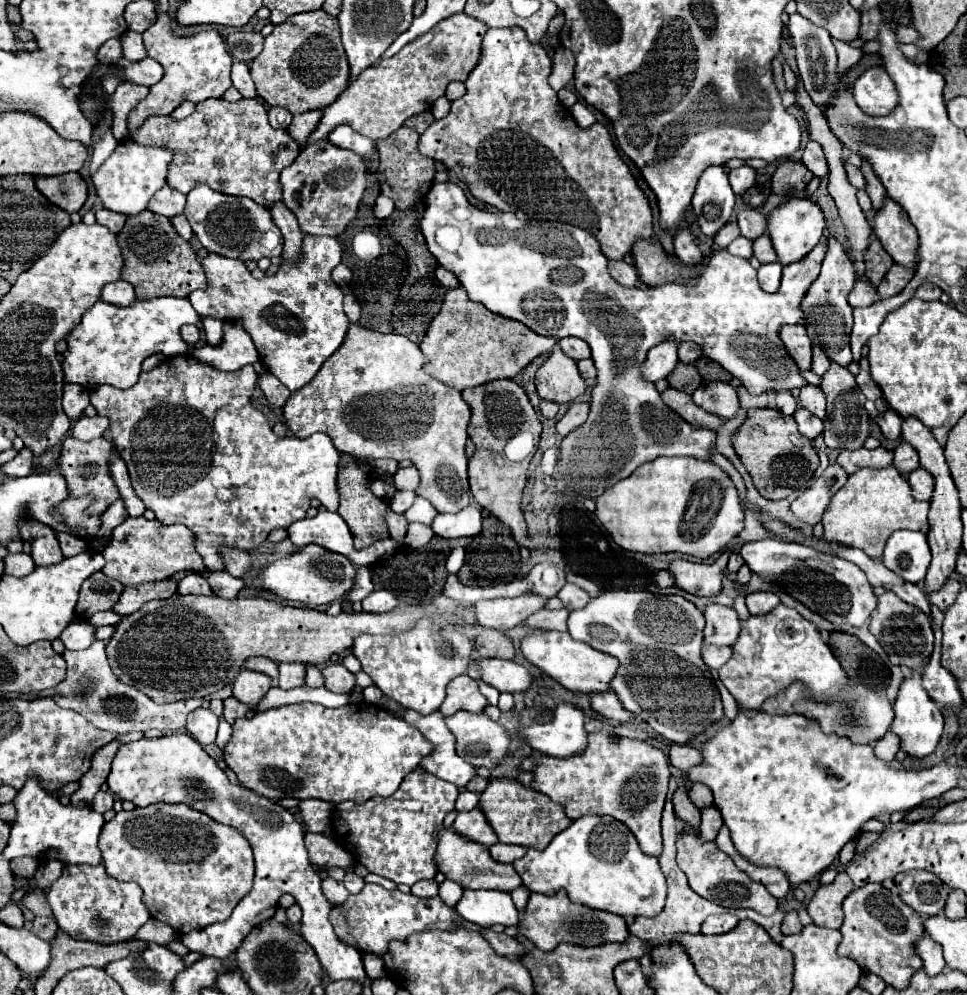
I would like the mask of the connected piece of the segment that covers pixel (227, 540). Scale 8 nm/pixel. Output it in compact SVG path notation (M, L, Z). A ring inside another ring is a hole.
M181 355L181 357L165 359L161 365L157 365L151 371L143 371L137 385L127 389L127 391L103 385L103 387L95 387L89 393L91 395L91 405L97 409L97 413L107 415L111 419L111 427L109 427L111 435L109 437L113 439L115 449L119 451L121 459L125 461L125 465L129 469L135 493L141 497L141 501L145 503L147 509L155 511L157 519L163 525L183 523L183 525L187 525L191 529L191 533L195 537L197 553L201 555L203 565L207 567L207 571L223 571L225 569L223 551L221 551L223 547L231 547L231 549L237 547L237 549L243 549L243 551L253 551L253 549L261 547L261 543L267 539L267 535L273 529L289 527L293 521L303 519L307 509L309 509L311 499L319 499L321 505L325 505L329 511L337 511L337 503L339 503L339 493L337 493L337 469L339 467L337 467L337 463L339 463L341 453L335 449L331 439L327 435L323 435L323 433L315 433L315 435L311 435L307 439L299 439L299 437L281 439L281 437L277 437L273 433L267 417L251 405L251 393L253 393L255 385L257 385L257 373L255 373L255 369L251 365L245 365L239 371L233 371L233 373L225 373L225 371L217 371L213 367L203 365L201 361L197 361L191 355Z

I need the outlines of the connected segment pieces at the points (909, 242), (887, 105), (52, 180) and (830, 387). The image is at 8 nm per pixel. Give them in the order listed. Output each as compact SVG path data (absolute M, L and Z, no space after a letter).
M887 197L885 205L873 215L873 231L895 263L911 269L917 267L917 231L907 219L907 213L893 199Z
M883 67L865 71L865 75L855 81L853 95L867 115L889 115L899 103L897 87Z
M65 173L57 177L35 177L37 189L59 209L75 213L87 199L87 183L79 173Z
M831 363L829 371L823 375L823 383L821 383L821 391L827 397L827 417L823 421L825 423L823 439L825 439L825 445L829 449L839 449L839 451L841 449L849 449L849 451L861 449L865 439L871 433L871 421L869 421L869 415L865 411L867 399L861 391L853 391L853 389L857 389L855 377L845 367Z

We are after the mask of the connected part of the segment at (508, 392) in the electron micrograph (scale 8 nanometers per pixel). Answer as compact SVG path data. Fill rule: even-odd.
M497 379L479 387L471 387L463 391L463 399L471 407L471 423L469 423L469 437L475 443L475 453L469 459L469 489L475 501L489 509L499 521L511 527L513 537L519 545L531 547L531 539L527 535L527 523L523 519L521 503L519 503L519 463L513 463L505 457L503 447L507 441L517 435L521 429L531 431L535 439L541 435L539 417L529 403L527 391L515 383L513 379Z

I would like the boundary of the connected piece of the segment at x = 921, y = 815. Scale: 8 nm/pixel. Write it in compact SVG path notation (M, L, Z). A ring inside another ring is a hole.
M917 807L917 809L911 809L909 813L905 813L903 821L909 821L909 823L915 823L915 821L923 821L923 819L931 819L933 815L937 813L937 809L925 809L925 807Z

